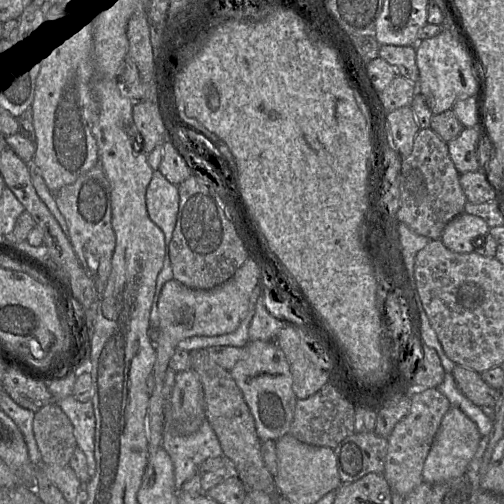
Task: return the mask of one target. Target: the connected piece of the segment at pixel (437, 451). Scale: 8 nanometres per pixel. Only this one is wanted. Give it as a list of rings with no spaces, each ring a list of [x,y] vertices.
[[[451,406],[442,418],[424,462],[423,481],[432,486],[464,476],[481,438],[477,425],[458,407]]]

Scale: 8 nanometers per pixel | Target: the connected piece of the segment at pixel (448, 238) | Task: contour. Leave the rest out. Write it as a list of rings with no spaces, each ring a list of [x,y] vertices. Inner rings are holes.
[[[463,212],[448,223],[440,239],[452,252],[472,253],[475,252],[474,238],[486,237],[489,231],[489,225],[482,218]]]

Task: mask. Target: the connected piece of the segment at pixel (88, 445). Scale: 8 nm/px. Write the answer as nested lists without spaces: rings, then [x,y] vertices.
[[[69,395],[58,401],[63,412],[70,419],[77,447],[79,447],[86,457],[87,472],[90,477],[95,473],[95,415],[92,401],[81,402],[73,395]]]

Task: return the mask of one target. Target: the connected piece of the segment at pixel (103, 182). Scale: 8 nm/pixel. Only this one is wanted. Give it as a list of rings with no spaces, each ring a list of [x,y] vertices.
[[[100,164],[54,193],[57,207],[68,226],[68,238],[75,254],[92,280],[107,281],[111,272],[111,261],[116,245],[112,227],[110,185]]]

